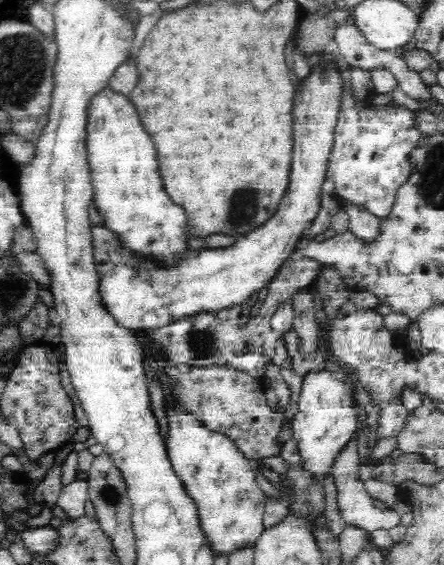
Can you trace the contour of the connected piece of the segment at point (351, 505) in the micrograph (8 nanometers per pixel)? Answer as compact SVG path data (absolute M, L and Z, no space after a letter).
M354 437L343 448L341 456L335 461L335 469L333 472L333 482L337 489L337 503L343 521L345 521L346 525L357 526L367 533L375 532L375 530L391 530L391 528L395 528L400 524L399 514L392 509L377 508L377 506L373 505L373 498L368 494L363 480L360 480L359 467L357 440Z

